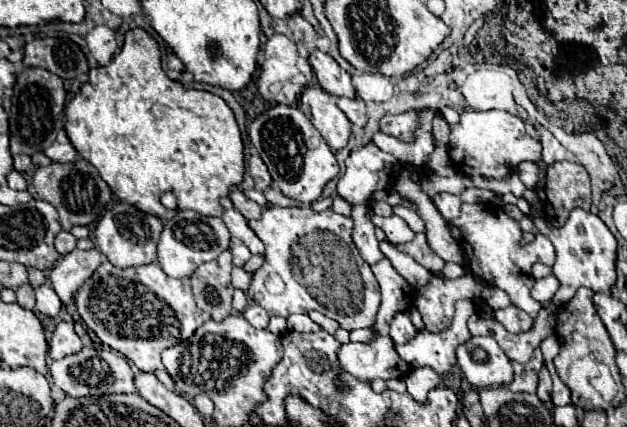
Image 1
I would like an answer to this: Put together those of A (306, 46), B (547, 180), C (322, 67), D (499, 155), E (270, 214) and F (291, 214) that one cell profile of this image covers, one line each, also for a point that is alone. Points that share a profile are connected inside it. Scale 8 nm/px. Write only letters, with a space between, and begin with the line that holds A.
A
B
C
D
E F

